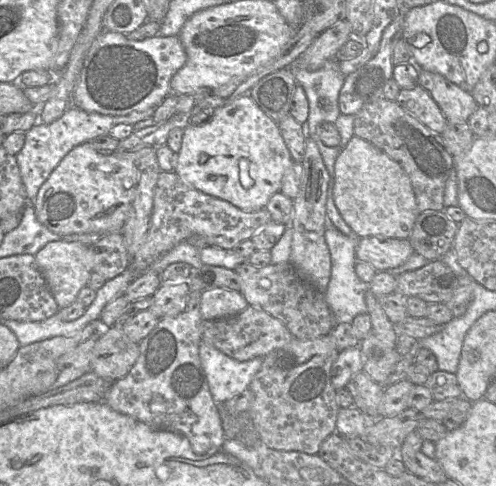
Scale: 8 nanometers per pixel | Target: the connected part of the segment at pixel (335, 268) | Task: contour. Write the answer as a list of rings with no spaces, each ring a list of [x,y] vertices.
[[[327,218],[325,241],[331,256],[331,276],[324,296],[326,303],[334,315],[336,323],[351,323],[357,315],[368,312],[365,293],[369,286],[368,283],[362,281],[355,272],[355,263],[358,261],[355,256],[357,240],[357,236],[343,234],[329,223]]]

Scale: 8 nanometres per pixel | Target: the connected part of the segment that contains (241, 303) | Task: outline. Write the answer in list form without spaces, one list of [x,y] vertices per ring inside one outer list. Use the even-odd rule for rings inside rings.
[[[213,288],[201,294],[200,311],[203,320],[215,320],[242,312],[248,303],[244,296],[235,290]]]

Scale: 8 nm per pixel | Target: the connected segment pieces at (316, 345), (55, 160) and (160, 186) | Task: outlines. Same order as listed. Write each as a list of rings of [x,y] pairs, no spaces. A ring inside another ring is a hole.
[[[329,335],[315,339],[293,338],[262,359],[262,365],[250,382],[252,393],[246,414],[259,441],[269,448],[317,454],[322,442],[336,432],[340,406],[331,382],[331,368],[339,349]]]
[[[69,106],[63,115],[52,123],[37,122],[25,133],[24,146],[15,155],[28,202],[35,199],[42,184],[74,147],[91,141],[98,136],[108,134],[110,129],[117,124],[133,126],[139,121],[150,118],[153,116],[154,109],[135,111],[123,116],[112,116],[87,112],[75,106]]]
[[[161,170],[155,187],[149,230],[128,269],[134,273],[134,277],[149,271],[157,259],[181,242],[188,242],[197,248],[216,246],[234,249],[238,243],[250,239],[271,222],[271,215],[266,208],[256,211],[241,210],[226,200],[195,189],[176,172]]]

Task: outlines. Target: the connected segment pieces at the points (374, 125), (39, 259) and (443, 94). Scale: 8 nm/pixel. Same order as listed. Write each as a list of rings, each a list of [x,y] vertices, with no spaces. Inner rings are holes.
[[[382,98],[366,104],[354,115],[354,135],[372,143],[400,164],[411,180],[419,212],[445,209],[446,183],[455,166],[454,157],[447,150],[441,133],[428,128],[396,101]]]
[[[62,240],[47,243],[35,254],[37,267],[57,302],[59,309],[76,301],[79,291],[87,285],[91,271],[87,260],[88,246]]]
[[[419,69],[418,85],[429,92],[448,122],[465,123],[478,107],[470,92],[441,74]]]

